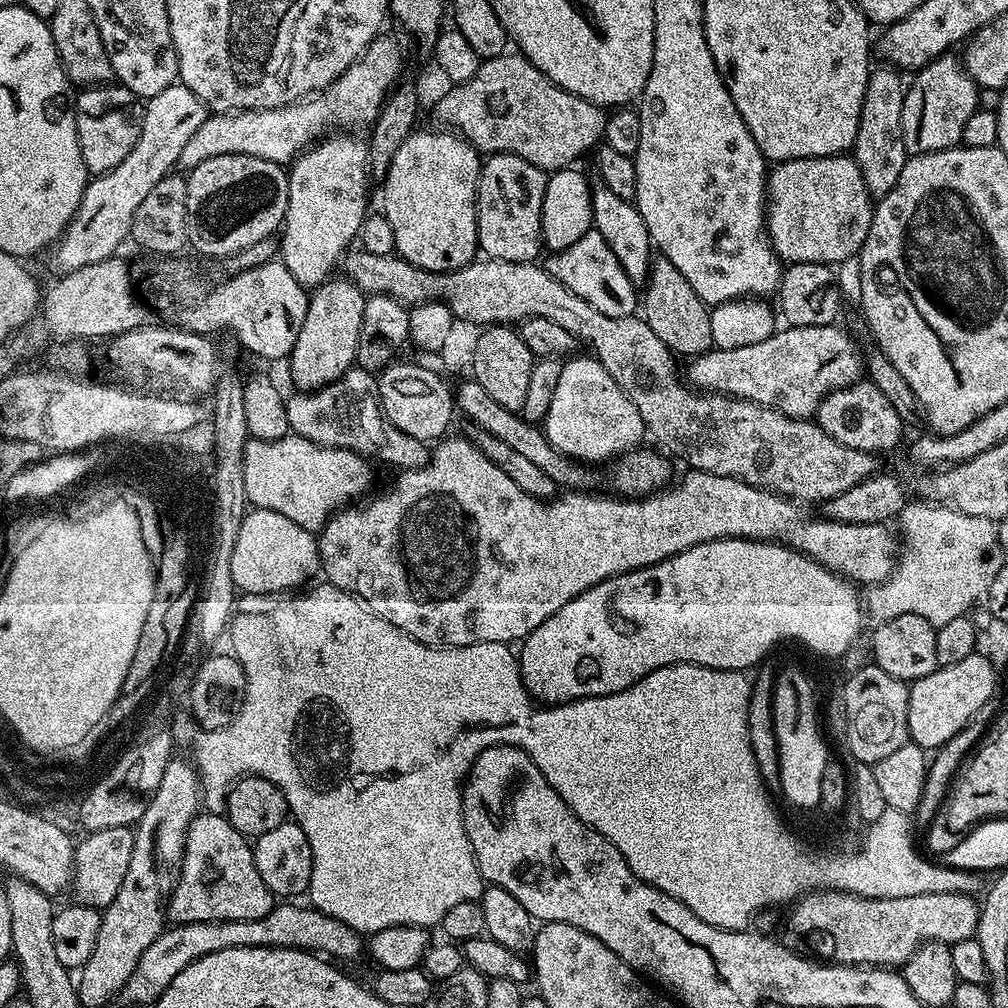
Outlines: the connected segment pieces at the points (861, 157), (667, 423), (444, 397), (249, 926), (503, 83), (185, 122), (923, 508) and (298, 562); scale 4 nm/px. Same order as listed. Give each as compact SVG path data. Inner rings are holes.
M873 67L869 71L854 145L856 165L862 170L862 178L868 187L868 194L873 198L885 196L890 194L890 190L894 190L894 182L898 182L898 174L902 174L902 166L906 166L910 155L902 138L902 106L906 80L900 77L903 75L895 67L883 67Z
M348 250L342 257L342 268L344 264L343 275L352 283L356 284L360 288L360 291L368 296L392 296L396 300L400 301L405 306L415 306L418 304L426 304L429 302L439 302L445 304L452 312L453 317L457 321L469 320L472 324L480 324L479 326L508 326L513 322L523 322L529 320L530 317L534 318L550 318L554 322L558 322L558 326L562 326L562 330L570 330L572 336L576 337L579 341L589 344L593 348L591 351L594 353L595 359L599 360L603 364L604 368L612 377L614 382L618 382L618 386L627 394L630 398L630 402L634 402L634 406L638 410L638 414L642 418L644 427L649 437L653 436L657 440L657 445L663 446L673 457L681 456L682 459L688 463L689 469L697 472L709 472L715 476L732 476L736 480L745 480L747 484L753 484L756 488L764 488L768 492L775 492L777 496L786 496L793 502L800 502L799 500L817 500L817 502L823 502L834 498L838 494L842 494L846 490L850 490L852 486L858 486L863 480L867 480L869 476L873 475L877 471L876 460L877 457L871 452L863 452L857 448L851 448L846 446L842 442L838 442L830 434L826 434L820 429L820 425L813 422L811 419L805 418L802 420L796 420L792 416L782 414L778 410L773 408L767 408L761 404L755 404L749 400L738 400L735 396L725 396L719 392L707 392L705 390L693 390L680 376L676 373L676 363L678 363L677 357L666 346L666 342L662 342L662 338L658 338L658 334L654 334L654 330L650 330L648 323L643 320L639 315L633 314L631 316L623 316L622 318L610 318L606 314L602 314L602 310L594 310L594 306L590 306L590 302L586 302L586 298L578 298L578 294L574 294L570 290L566 290L566 286L562 286L562 282L558 282L558 278L554 278L548 273L547 267L541 266L539 263L533 262L531 264L523 264L522 262L502 262L501 260L489 260L487 258L481 259L479 262L473 262L468 264L465 268L458 268L455 272L428 272L424 268L414 266L410 261L404 260L401 256L390 255L383 256L382 254L370 254L363 250Z
M415 362L389 364L378 376L380 406L385 418L404 434L410 434L410 438L425 442L439 441L451 426L454 413L454 392L444 385L444 380L443 375L430 373Z
M277 903L257 920L207 920L197 924L176 924L169 927L161 932L158 938L154 938L150 946L146 946L146 954L142 954L134 974L130 974L126 982L123 999L128 999L132 1004L155 1005L156 999L164 993L166 986L170 986L170 982L174 982L180 971L190 966L190 962L227 948L303 948L317 954L327 954L329 957L337 956L332 957L337 961L352 960L359 954L361 933L330 918L326 913L319 912L317 908L299 908L296 904L299 903Z
M505 54L483 61L474 78L461 84L452 84L449 89L436 104L436 116L444 123L441 125L455 130L480 154L509 152L518 158L526 158L526 162L551 174L575 165L579 156L586 155L588 151L589 155L605 139L606 113L601 105L591 104L559 88L519 54Z
M179 82L166 86L162 94L150 97L143 109L144 118L134 150L130 150L114 170L89 179L85 186L82 202L54 248L60 270L90 266L90 262L102 262L117 255L119 248L116 247L129 239L134 210L138 210L142 198L177 167L182 146L194 138L194 130L198 130L210 115L210 109L200 101L198 94Z
M930 502L907 503L900 512L898 525L904 538L898 564L880 584L871 585L864 594L864 609L867 621L873 626L884 625L903 614L916 614L926 618L936 627L946 625L951 619L965 615L974 602L987 595L990 583L1006 562L1006 554L998 542L995 523L974 515L962 514L944 505Z
M255 507L245 513L231 554L231 578L241 593L288 592L319 568L319 543L313 533L276 511Z

